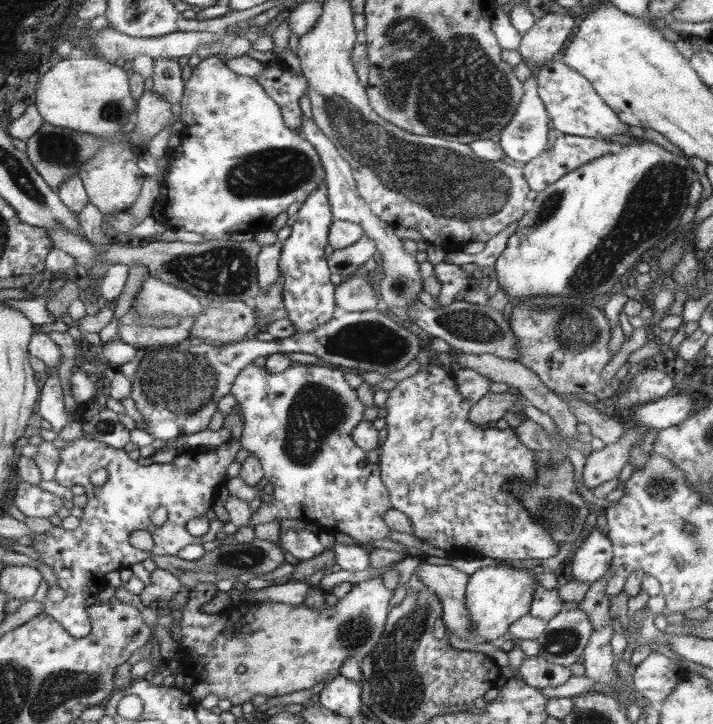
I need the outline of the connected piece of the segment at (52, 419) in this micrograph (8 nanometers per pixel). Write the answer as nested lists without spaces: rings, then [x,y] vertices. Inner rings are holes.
[[[58,366],[50,367],[46,372],[47,379],[44,388],[40,390],[40,398],[38,398],[38,414],[52,425],[52,431],[60,433],[60,431],[63,432],[68,421],[80,421],[77,415],[66,412],[64,408],[63,390],[57,369]]]

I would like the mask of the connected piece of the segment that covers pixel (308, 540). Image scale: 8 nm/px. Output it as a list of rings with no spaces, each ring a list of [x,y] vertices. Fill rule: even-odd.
[[[282,530],[279,543],[286,553],[289,552],[300,561],[319,557],[326,550],[320,543],[318,534],[311,530]]]

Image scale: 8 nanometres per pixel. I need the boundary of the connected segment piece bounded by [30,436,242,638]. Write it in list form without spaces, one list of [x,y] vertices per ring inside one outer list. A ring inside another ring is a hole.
[[[80,437],[77,440],[68,440],[67,444],[59,448],[59,458],[54,481],[58,484],[68,487],[80,485],[86,489],[86,498],[88,503],[82,508],[82,516],[80,516],[80,525],[76,530],[64,530],[62,526],[53,525],[50,530],[43,534],[43,540],[39,544],[30,544],[38,553],[39,560],[44,562],[54,574],[56,574],[57,585],[65,590],[66,596],[61,602],[54,602],[48,599],[48,583],[43,581],[39,586],[38,592],[33,600],[40,602],[44,606],[44,613],[51,615],[57,619],[74,638],[84,638],[91,633],[91,618],[88,616],[86,607],[86,598],[95,596],[100,592],[100,580],[104,580],[104,576],[112,570],[120,571],[122,566],[132,566],[132,564],[142,563],[143,559],[151,557],[152,554],[157,556],[176,556],[176,552],[180,548],[188,545],[203,545],[206,542],[216,541],[224,535],[224,523],[216,516],[210,520],[209,532],[204,536],[191,536],[186,531],[186,522],[192,518],[198,518],[206,515],[208,508],[214,504],[214,496],[216,496],[216,488],[218,484],[225,480],[226,468],[228,464],[235,461],[235,455],[242,450],[240,440],[231,438],[221,446],[216,448],[196,448],[188,450],[185,454],[177,455],[175,461],[171,464],[153,464],[149,462],[148,466],[140,466],[138,462],[131,460],[127,452],[123,449],[112,449],[106,443],[96,440],[89,440]],[[104,468],[108,471],[108,480],[104,486],[93,486],[90,483],[90,475],[98,469]],[[163,506],[168,513],[168,520],[162,526],[154,526],[150,520],[150,514]],[[137,530],[147,530],[154,538],[155,546],[151,552],[138,550],[130,545],[129,535]]]

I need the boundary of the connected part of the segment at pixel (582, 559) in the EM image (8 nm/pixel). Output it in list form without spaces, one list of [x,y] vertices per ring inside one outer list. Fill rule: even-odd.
[[[594,526],[572,558],[572,578],[576,582],[592,584],[608,572],[614,558],[615,550],[611,540]]]

